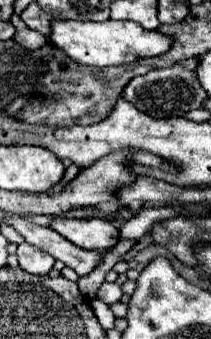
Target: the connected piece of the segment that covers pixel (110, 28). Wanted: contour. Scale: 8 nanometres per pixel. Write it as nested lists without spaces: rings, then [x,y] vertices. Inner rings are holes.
[[[52,20],[52,32],[48,36],[52,46],[66,52],[72,60],[84,64],[84,66],[120,66],[128,64],[140,58],[160,56],[164,54],[172,40],[168,36],[162,36],[160,32],[144,30],[136,22],[118,22],[118,20],[106,20],[106,22],[80,22],[80,20]]]

